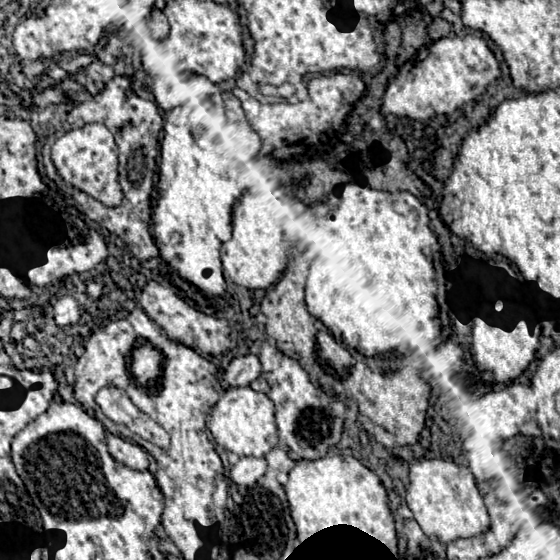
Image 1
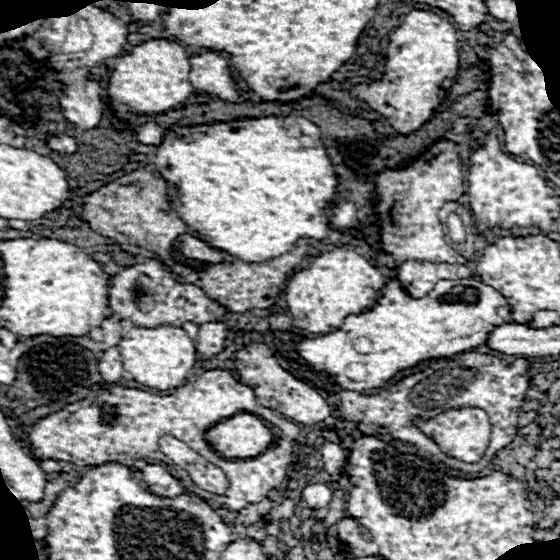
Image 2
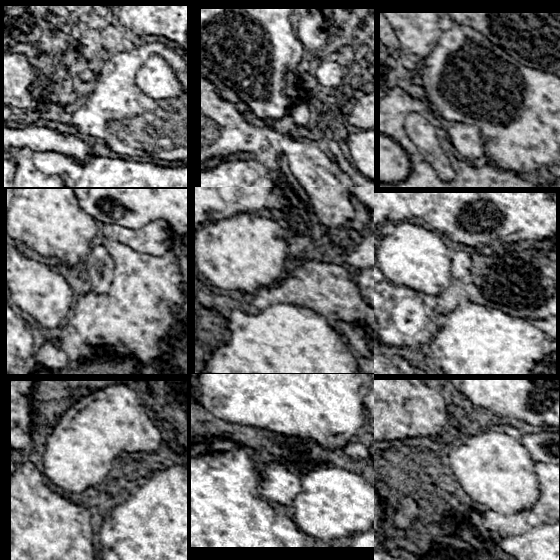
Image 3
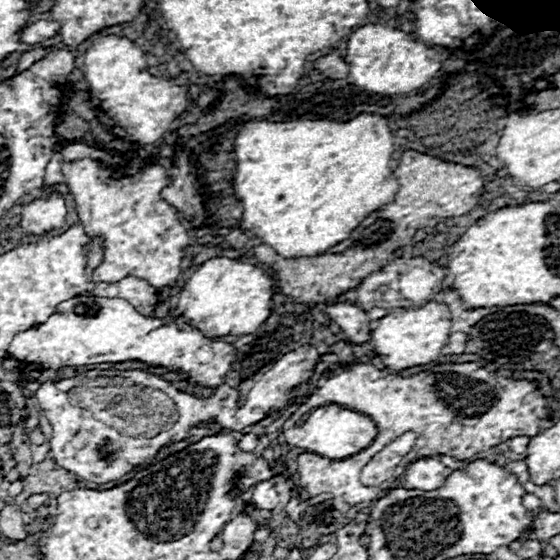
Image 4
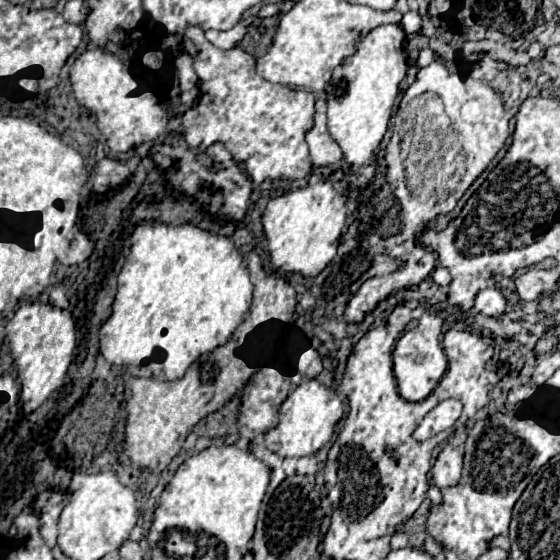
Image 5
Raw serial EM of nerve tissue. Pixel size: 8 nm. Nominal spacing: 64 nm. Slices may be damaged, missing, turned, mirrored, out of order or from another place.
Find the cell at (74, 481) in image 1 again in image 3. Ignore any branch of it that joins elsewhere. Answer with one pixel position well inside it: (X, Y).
(530, 119)

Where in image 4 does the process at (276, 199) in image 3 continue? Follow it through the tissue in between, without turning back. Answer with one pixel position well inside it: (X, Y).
(88, 329)

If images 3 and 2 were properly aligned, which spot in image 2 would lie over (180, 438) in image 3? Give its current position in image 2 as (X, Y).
(332, 102)

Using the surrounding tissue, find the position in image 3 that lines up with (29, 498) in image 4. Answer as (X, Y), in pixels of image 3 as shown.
(89, 15)

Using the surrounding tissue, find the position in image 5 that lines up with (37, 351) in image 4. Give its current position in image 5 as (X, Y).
(392, 53)

